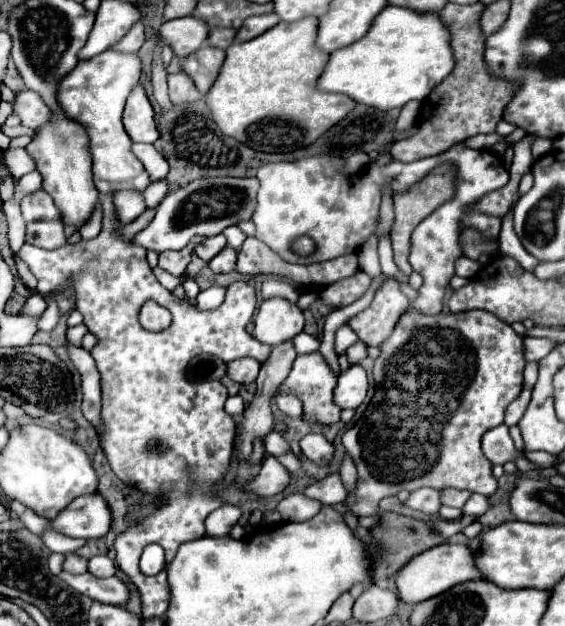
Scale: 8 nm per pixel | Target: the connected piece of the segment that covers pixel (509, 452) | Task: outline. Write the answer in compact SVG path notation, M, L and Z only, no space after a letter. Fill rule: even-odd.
M498 425L496 429L484 433L481 441L482 451L488 457L488 461L504 465L506 461L514 461L520 473L526 471L540 471L542 467L524 459L520 451L516 451L510 435L508 435L508 427L506 425Z

